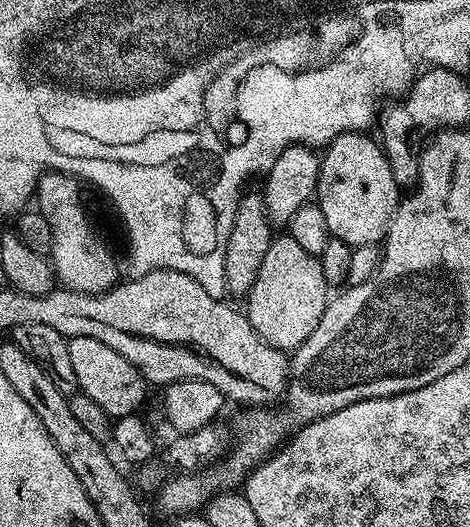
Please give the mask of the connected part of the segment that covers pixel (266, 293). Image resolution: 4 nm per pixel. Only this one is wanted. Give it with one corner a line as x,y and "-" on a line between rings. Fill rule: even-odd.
276,236
269,251
265,251
261,271
257,271
257,279
253,279
253,287
245,298
245,312
253,331
257,331
265,343
275,349
294,351
313,335
313,327
321,323
329,300
329,286
319,258
303,250
297,239
282,236

